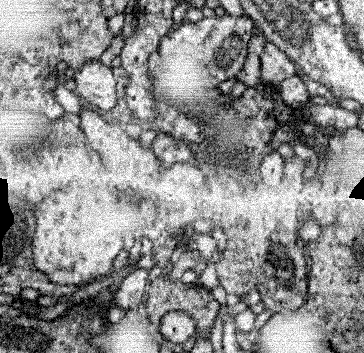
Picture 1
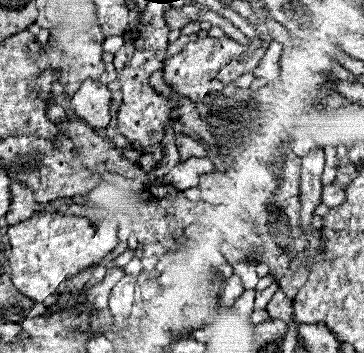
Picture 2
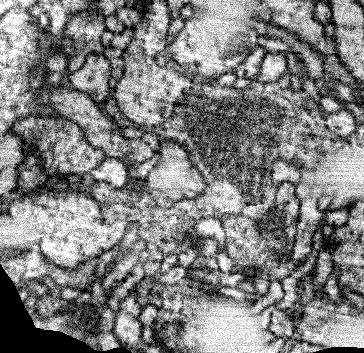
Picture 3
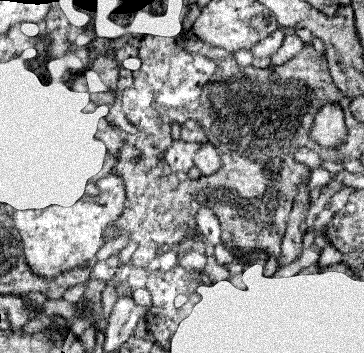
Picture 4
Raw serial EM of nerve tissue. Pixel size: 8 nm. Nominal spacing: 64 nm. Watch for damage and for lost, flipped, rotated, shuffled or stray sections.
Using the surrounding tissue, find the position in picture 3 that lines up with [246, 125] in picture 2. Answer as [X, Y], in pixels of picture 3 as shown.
[226, 128]

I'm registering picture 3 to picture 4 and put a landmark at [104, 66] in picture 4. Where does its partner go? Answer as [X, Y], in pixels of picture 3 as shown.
[97, 54]

